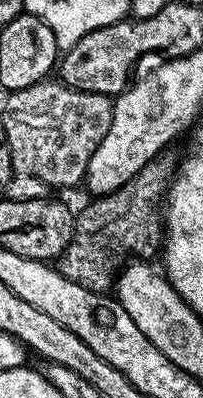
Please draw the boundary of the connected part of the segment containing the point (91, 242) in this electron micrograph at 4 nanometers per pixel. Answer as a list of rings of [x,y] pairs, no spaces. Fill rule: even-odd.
[[[162,153],[149,160],[144,168],[127,184],[115,192],[98,196],[83,212],[78,212],[75,235],[57,263],[57,270],[69,281],[90,291],[110,292],[111,278],[116,278],[117,267],[111,264],[111,250],[144,251],[151,255],[160,250],[165,239],[165,223],[155,210],[160,210],[165,192],[177,170],[177,159]]]

